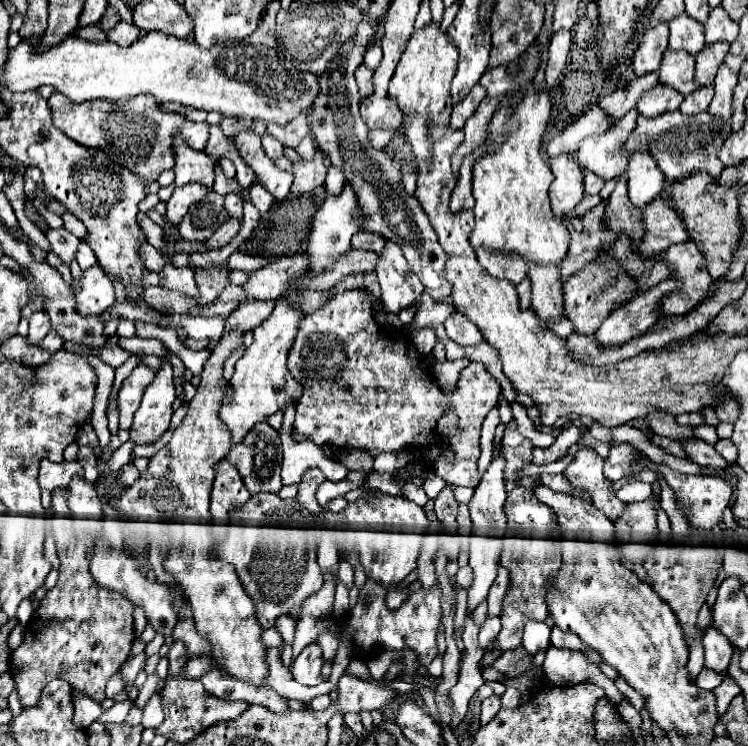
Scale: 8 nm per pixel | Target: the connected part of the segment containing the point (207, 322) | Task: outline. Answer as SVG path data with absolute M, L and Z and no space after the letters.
M174 315L168 321L174 327L182 325L194 341L204 341L204 339L218 341L222 337L226 317L224 315L214 315L214 317L180 317L180 315Z

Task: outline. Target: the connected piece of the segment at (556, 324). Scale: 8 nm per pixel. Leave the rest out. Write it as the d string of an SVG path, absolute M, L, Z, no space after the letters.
M562 317L562 319L558 319L558 321L550 321L548 329L550 329L552 333L556 333L560 339L566 339L566 337L574 331L574 327L570 325L570 321L568 321L566 317Z

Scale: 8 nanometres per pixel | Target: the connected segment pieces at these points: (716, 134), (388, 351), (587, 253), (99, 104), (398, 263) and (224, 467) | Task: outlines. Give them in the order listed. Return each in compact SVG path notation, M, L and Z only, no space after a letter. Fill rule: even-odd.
M680 111L662 113L658 117L638 115L634 133L630 133L630 137L626 139L626 145L622 145L622 151L626 153L626 157L630 157L632 153L652 155L656 159L658 167L662 169L662 173L666 175L666 179L670 179L670 181L694 171L694 169L706 171L714 179L718 179L720 171L724 169L724 165L718 159L718 149L722 147L724 127L730 131L730 123L710 117L710 113L698 113L696 121L694 121L694 117L684 115Z
M352 289L352 291L338 293L322 309L318 309L318 313L306 315L306 321L302 321L302 327L294 339L294 345L292 345L290 357L288 357L290 373L304 387L302 397L298 399L294 427L300 435L306 435L316 445L330 443L336 447L366 449L374 457L384 451L396 453L402 449L408 451L412 447L426 445L426 447L430 447L431 455L420 458L419 463L422 466L431 467L436 475L440 475L448 483L476 487L480 481L480 473L476 469L476 463L480 457L480 427L498 401L500 385L487 371L484 364L471 361L462 371L457 383L459 386L456 387L454 395L444 395L442 389L436 385L432 373L426 373L422 369L422 357L412 343L410 343L410 349L408 349L408 343L396 349L396 341L400 339L400 335L402 334L399 330L395 329L395 332L388 328L385 330L375 321L372 316L371 297L364 289ZM448 407L454 407L456 415L459 417L458 427L464 431L458 437L442 441L434 433L434 427ZM449 448L454 449L458 455L456 463L446 463L443 452Z
M606 201L580 217L582 231L576 231L576 229L570 231L572 241L570 241L566 257L560 263L560 281L566 281L570 275L578 273L586 263L594 261L600 245L602 247L610 245L616 239L616 233L608 231L602 225L604 207L606 207Z
M52 93L48 99L52 107L52 121L54 125L68 137L72 137L76 143L82 143L86 147L98 147L98 149L112 149L114 159L118 165L130 165L134 173L146 177L146 181L158 179L158 175L164 169L172 169L172 133L178 129L186 141L190 141L190 147L202 151L208 141L208 123L194 123L188 121L182 115L176 113L162 113L158 109L158 103L154 97L134 97L134 99L122 99L122 101L70 101L62 93Z
M388 241L380 257L382 261L378 263L376 275L380 281L384 313L398 315L402 309L416 303L424 289L396 243Z
M222 459L214 465L214 485L210 493L210 513L212 519L218 523L228 523L228 511L234 505L242 505L250 499L250 491L242 485L242 479L238 477L238 471L230 461Z

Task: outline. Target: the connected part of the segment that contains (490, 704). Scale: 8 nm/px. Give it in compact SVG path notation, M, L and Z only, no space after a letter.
M492 695L481 703L480 724L485 726L501 709L501 698L497 695Z

